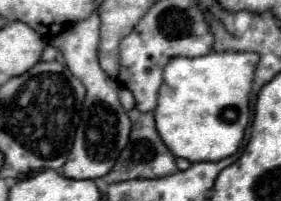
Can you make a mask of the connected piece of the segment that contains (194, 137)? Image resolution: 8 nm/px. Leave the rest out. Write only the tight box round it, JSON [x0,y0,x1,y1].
[156,51,260,161]

